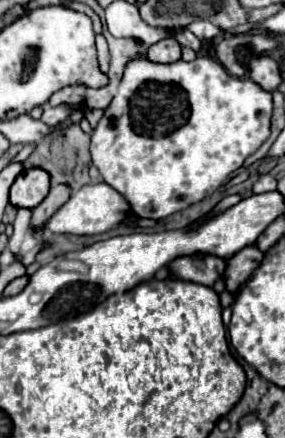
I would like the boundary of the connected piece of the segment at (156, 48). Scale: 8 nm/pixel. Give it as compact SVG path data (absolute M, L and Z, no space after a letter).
M173 36L163 38L157 44L147 48L147 58L151 62L163 62L163 64L177 62L177 60L181 60L181 46Z

